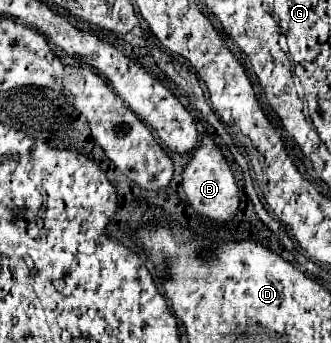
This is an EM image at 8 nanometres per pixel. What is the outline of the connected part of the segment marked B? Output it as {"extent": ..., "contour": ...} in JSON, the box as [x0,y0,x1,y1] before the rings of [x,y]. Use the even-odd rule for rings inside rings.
{"extent":[182,138,242,224],"contour":[[[204,138],[200,142],[200,146],[192,152],[192,160],[188,162],[188,166],[184,170],[182,186],[184,186],[188,202],[200,216],[226,224],[240,212],[240,194],[242,192],[234,180],[234,174],[232,174],[228,162],[224,160],[222,152],[214,146],[214,142],[210,138]]]}

